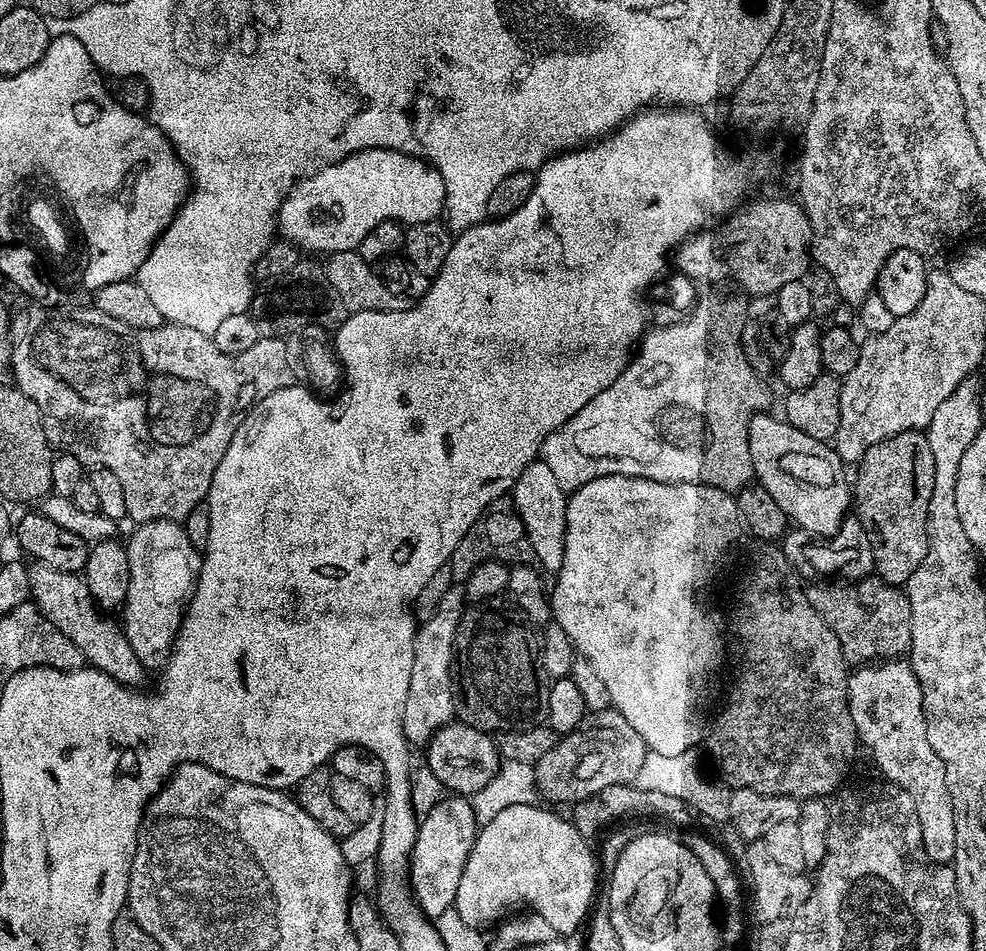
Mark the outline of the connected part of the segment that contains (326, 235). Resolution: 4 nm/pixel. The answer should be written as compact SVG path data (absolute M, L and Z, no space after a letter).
M367 148L347 156L342 162L297 179L287 189L278 211L278 232L285 241L291 241L296 248L305 252L354 252L359 249L362 238L378 222L394 220L398 224L411 226L437 219L444 210L444 180L427 160L409 156L407 152L395 152L389 148Z

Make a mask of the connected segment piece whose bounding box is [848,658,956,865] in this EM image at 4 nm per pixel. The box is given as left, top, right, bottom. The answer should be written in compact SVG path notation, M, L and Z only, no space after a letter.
M897 658L857 667L848 677L848 709L856 727L856 739L872 751L872 760L884 775L881 777L897 784L902 790L906 790L906 794L910 794L910 798L914 798L918 822L922 826L922 846L926 854L935 864L951 865L956 859L954 802L950 798L950 789L946 786L946 766L942 766L942 758L934 754L934 746L930 746L930 738L926 734L922 686L918 686L918 678L911 663Z

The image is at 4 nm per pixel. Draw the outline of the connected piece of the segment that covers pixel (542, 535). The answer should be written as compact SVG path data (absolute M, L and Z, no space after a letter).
M543 458L533 460L530 466L526 466L526 470L522 470L522 474L518 474L516 484L510 493L511 500L513 504L511 507L519 518L520 525L524 528L526 538L536 555L535 563L545 573L546 571L549 574L559 572L564 557L568 496L564 488L558 486L558 478L554 478L554 473L550 470L550 466L546 466Z

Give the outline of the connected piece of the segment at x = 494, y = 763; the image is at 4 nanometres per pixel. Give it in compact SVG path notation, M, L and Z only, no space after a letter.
M459 722L439 728L428 739L426 751L426 767L432 771L434 778L438 778L438 782L442 782L449 793L465 798L472 798L476 792L482 790L494 778L502 763L496 741L489 733Z

